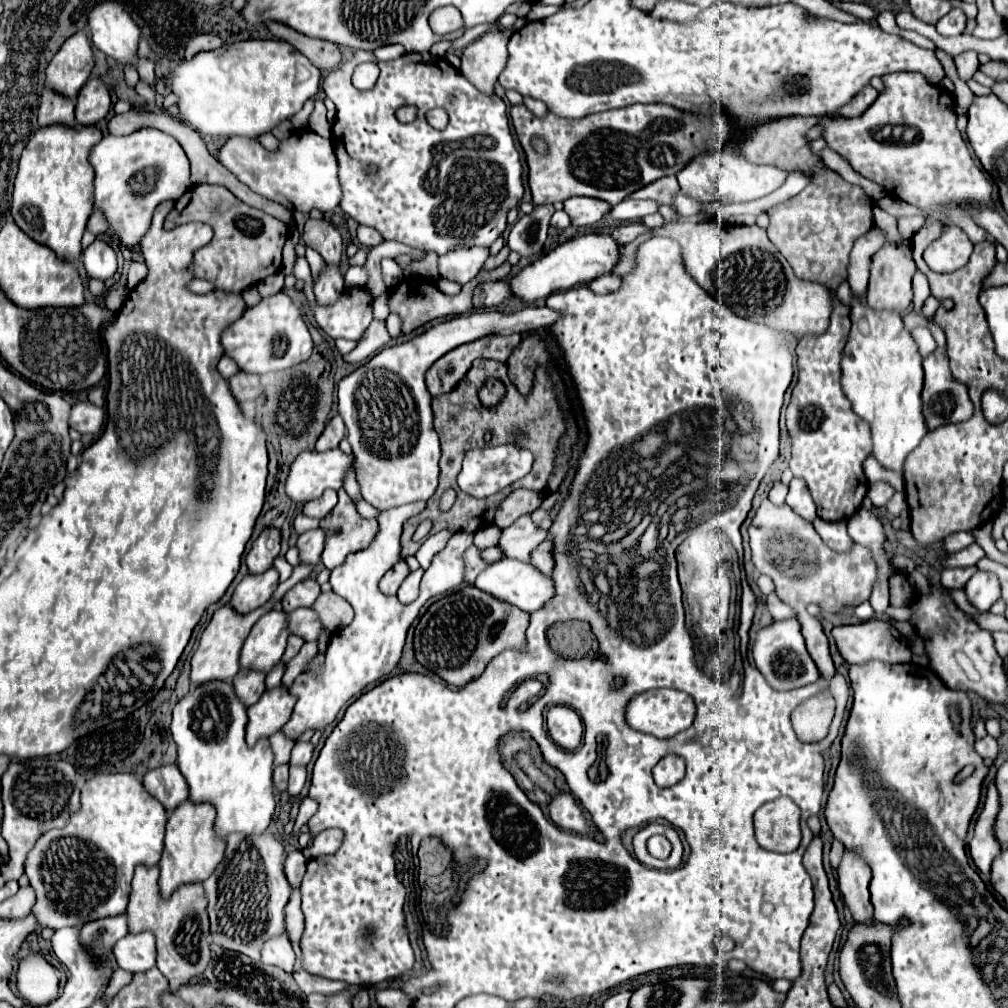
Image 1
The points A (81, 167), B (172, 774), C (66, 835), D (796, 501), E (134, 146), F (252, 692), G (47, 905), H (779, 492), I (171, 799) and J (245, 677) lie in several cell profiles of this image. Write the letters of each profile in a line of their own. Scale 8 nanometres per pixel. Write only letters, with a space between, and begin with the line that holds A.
A
B I
C G
D
E
F J
H

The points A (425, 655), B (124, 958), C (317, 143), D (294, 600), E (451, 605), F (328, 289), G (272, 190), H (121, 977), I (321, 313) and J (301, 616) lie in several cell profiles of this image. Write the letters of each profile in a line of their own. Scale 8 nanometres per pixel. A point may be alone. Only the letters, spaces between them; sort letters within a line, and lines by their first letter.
A E
B
C G
D
F
H
I
J

